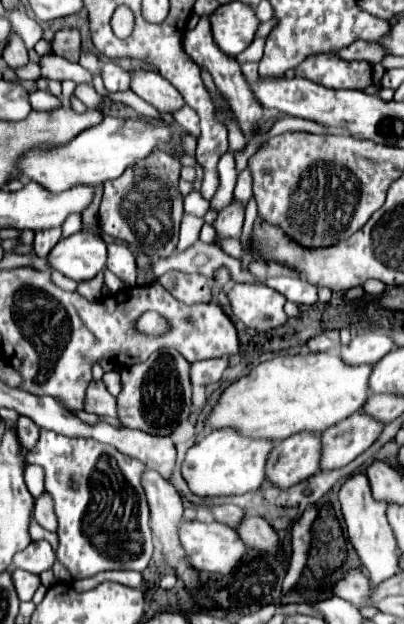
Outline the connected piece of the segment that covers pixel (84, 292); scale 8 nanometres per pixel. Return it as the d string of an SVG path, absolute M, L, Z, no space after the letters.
M104 272L95 278L79 283L77 291L89 301L99 300L102 296L101 289L104 285Z

